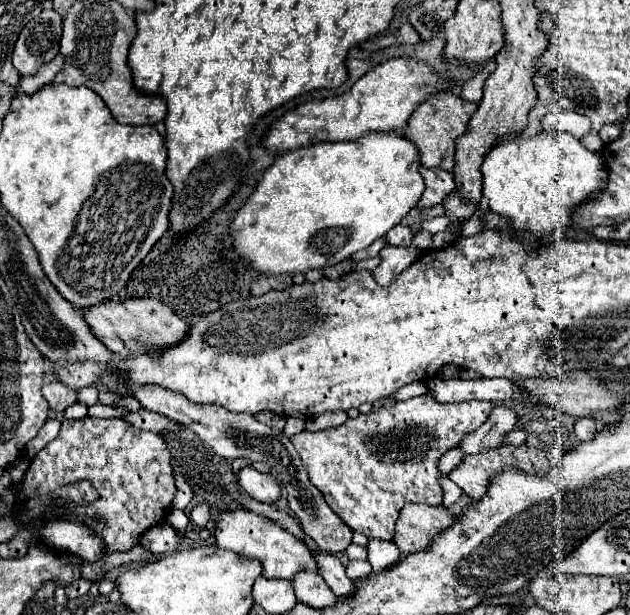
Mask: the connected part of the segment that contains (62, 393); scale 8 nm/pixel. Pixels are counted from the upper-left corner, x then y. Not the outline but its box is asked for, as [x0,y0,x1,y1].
[42,381,76,413]

